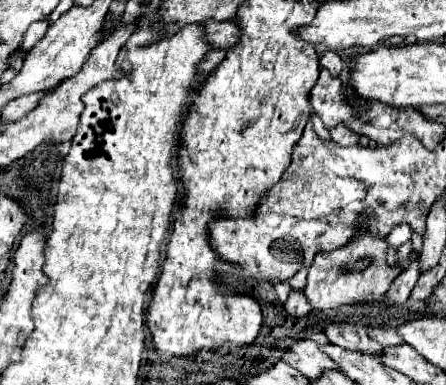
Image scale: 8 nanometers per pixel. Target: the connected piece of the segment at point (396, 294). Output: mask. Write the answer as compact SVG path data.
M413 254L411 260L409 260L409 266L407 270L401 272L401 276L397 276L387 292L387 302L389 304L405 304L405 300L411 296L411 290L413 286L417 284L421 276L421 270L419 270L419 254Z

